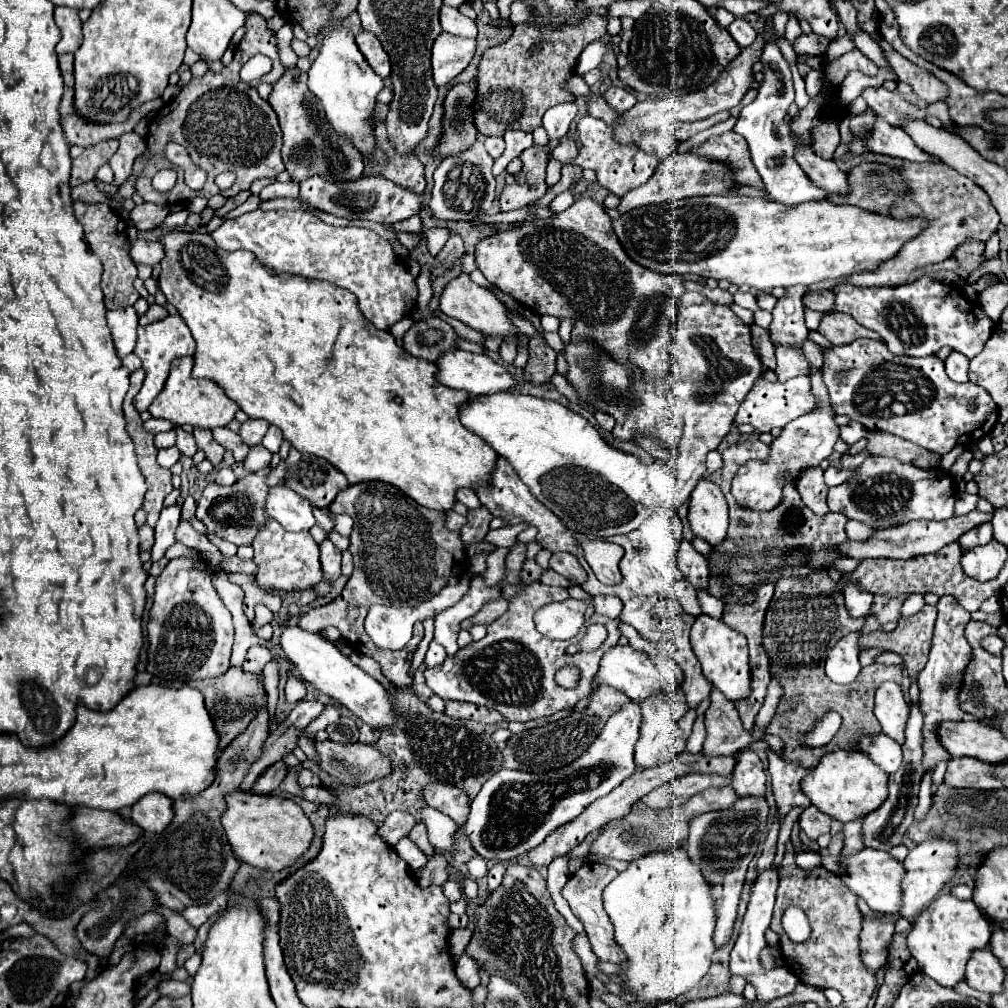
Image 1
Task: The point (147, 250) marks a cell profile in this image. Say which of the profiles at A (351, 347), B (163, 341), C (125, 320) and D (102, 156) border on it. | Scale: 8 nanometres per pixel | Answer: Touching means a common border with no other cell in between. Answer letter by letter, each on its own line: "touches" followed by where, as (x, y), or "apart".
A: touches (163, 250)
B: apart
C: apart
D: apart

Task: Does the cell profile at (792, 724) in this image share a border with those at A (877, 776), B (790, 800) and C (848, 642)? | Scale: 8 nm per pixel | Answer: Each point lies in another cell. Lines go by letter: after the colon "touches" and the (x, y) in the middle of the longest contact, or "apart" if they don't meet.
A: touches (830, 751)
B: touches (794, 763)
C: touches (826, 657)

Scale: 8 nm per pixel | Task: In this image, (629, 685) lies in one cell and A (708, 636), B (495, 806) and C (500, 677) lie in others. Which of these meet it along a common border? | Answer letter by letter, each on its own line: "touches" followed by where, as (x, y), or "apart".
A: apart
B: touches (635, 700)
C: touches (601, 658)

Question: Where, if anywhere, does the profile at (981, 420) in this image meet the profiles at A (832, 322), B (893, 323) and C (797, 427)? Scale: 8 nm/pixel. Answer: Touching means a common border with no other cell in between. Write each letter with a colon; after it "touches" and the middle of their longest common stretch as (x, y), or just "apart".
A: touches (855, 340)
B: touches (903, 354)
C: touches (827, 392)

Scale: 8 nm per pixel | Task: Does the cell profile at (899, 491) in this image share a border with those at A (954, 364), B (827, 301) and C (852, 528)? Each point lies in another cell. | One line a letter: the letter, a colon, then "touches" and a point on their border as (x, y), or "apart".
A: apart
B: apart
C: touches (862, 523)

